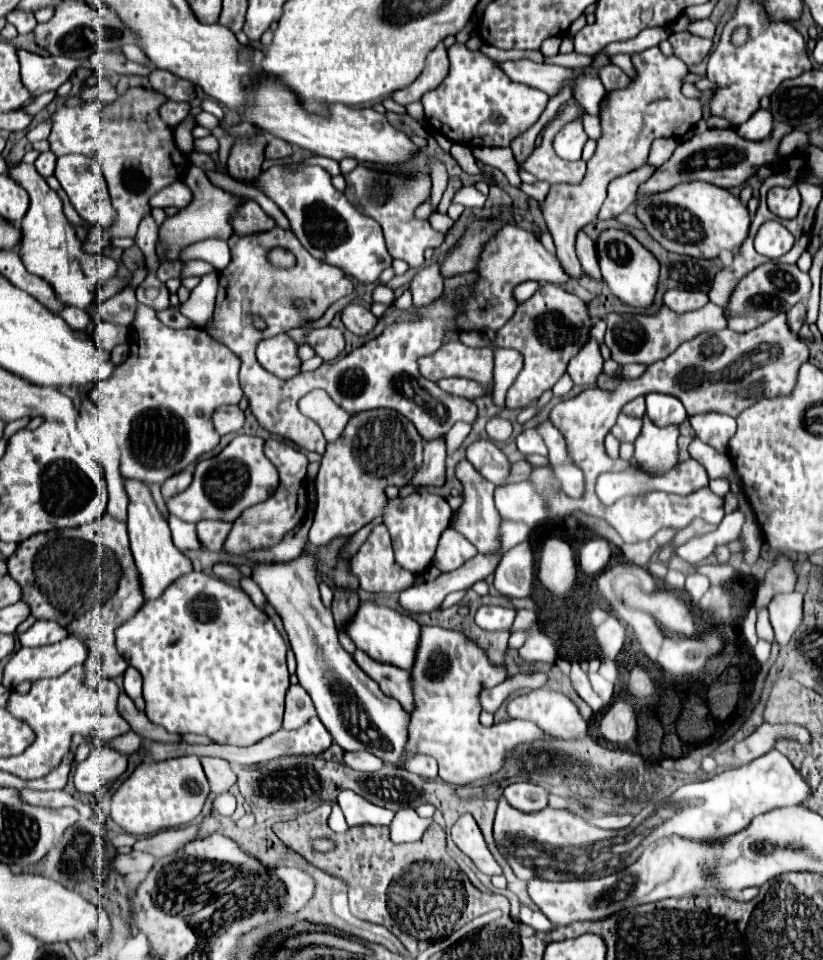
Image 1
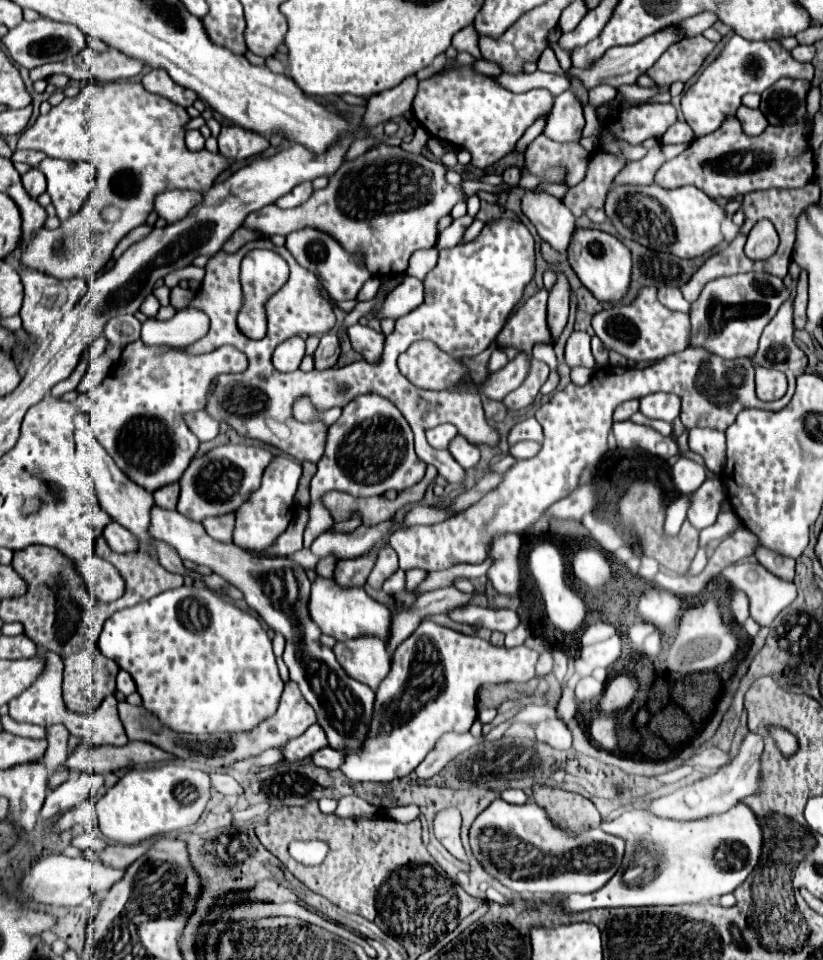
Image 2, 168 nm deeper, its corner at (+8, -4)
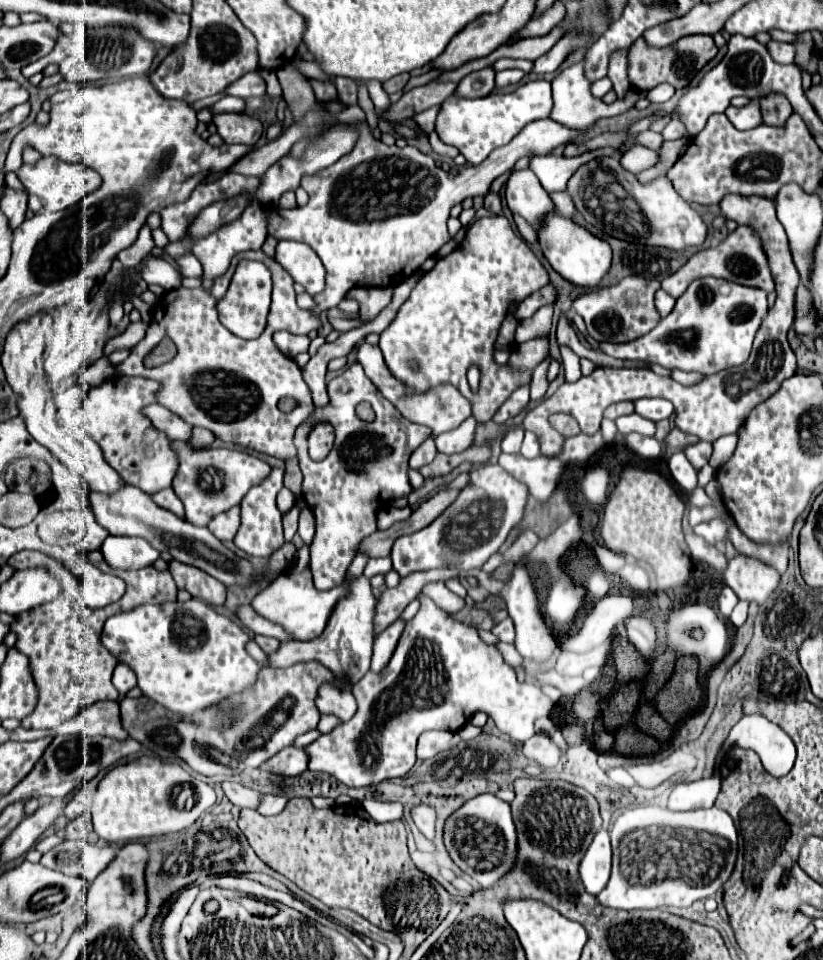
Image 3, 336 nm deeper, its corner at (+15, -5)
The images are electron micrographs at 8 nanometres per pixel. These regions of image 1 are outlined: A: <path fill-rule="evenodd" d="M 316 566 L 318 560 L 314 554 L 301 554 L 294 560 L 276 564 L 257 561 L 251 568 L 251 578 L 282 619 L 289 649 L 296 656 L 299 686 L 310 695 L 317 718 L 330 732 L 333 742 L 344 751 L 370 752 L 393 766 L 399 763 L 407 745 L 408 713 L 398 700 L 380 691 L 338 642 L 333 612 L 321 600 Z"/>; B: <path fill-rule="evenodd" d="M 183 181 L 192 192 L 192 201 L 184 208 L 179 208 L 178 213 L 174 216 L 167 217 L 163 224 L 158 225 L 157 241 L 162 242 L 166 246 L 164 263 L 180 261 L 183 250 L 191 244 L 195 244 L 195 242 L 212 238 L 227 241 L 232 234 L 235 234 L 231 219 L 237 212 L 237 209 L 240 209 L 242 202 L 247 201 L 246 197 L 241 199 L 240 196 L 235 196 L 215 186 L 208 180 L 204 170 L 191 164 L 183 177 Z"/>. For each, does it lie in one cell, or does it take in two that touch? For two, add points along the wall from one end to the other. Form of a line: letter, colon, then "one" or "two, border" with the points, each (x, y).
A: one
B: one

